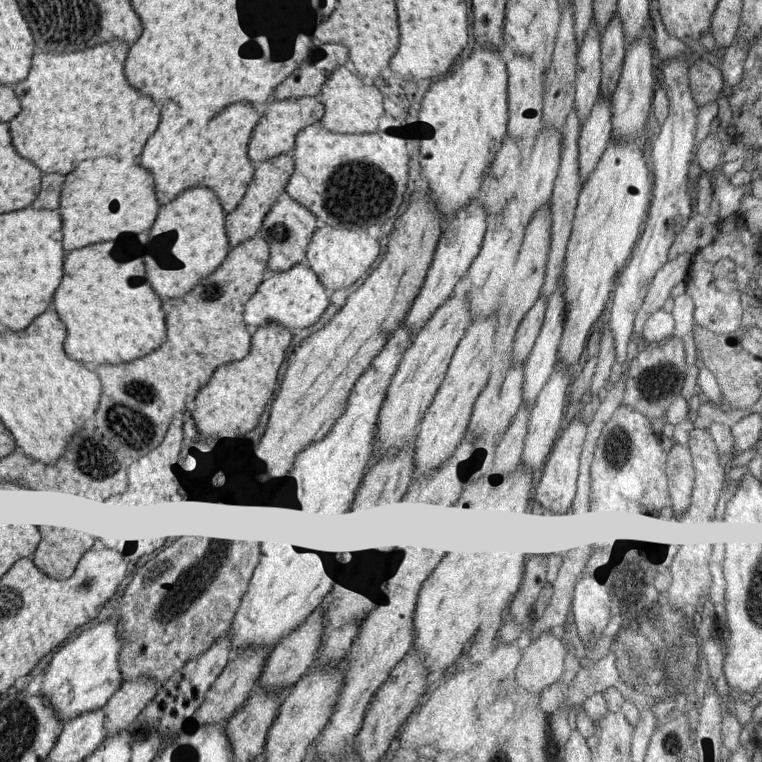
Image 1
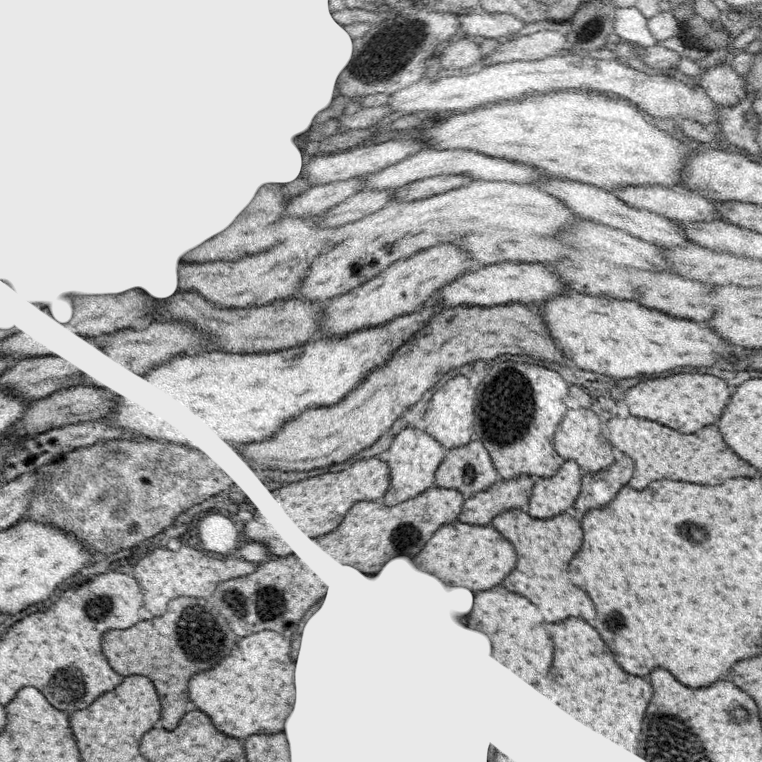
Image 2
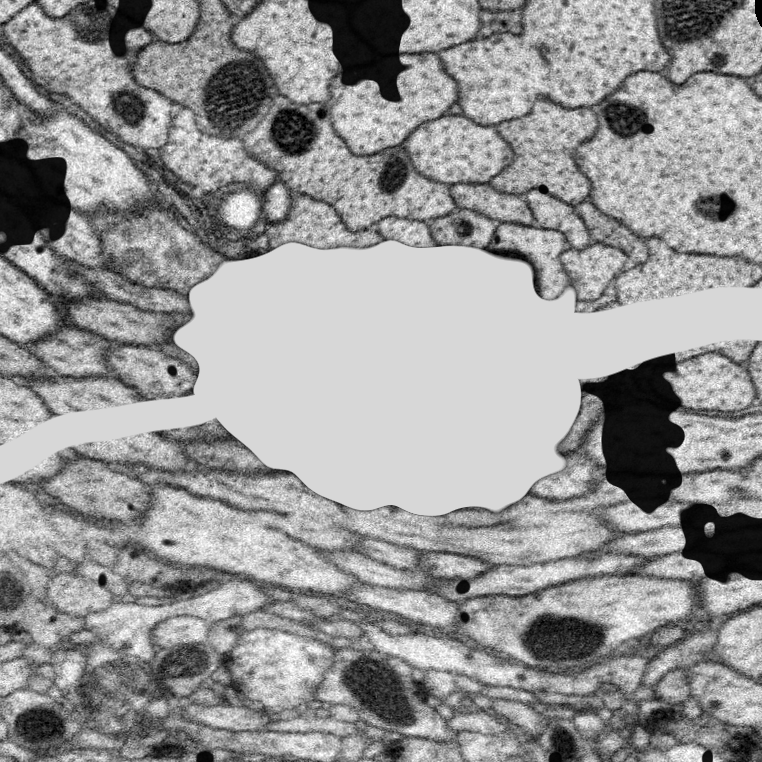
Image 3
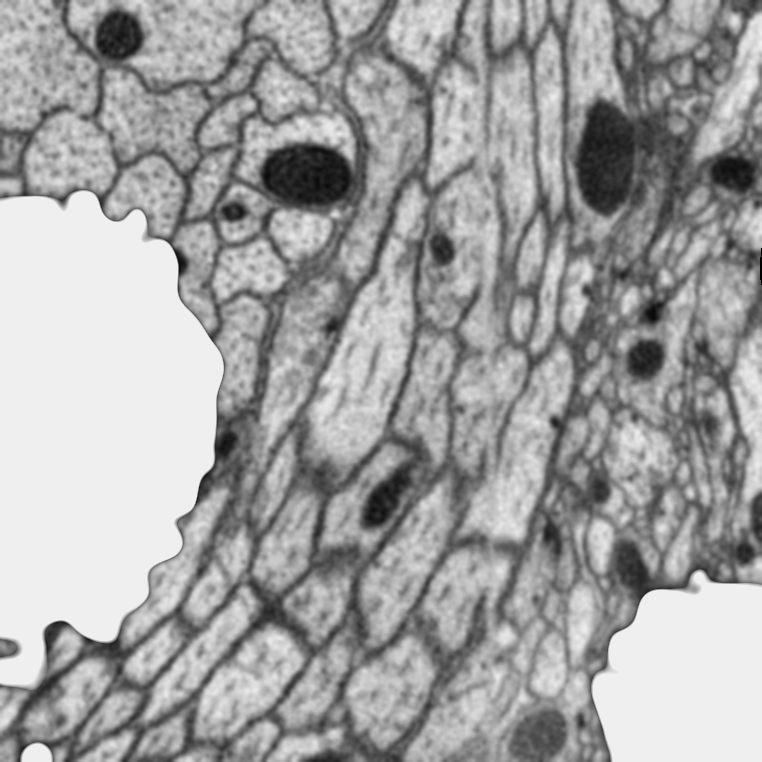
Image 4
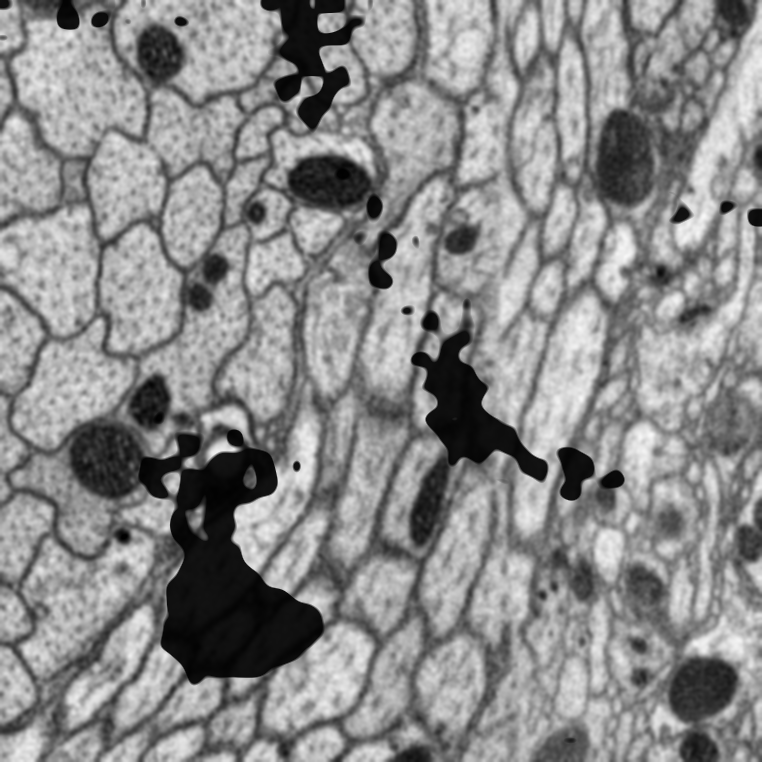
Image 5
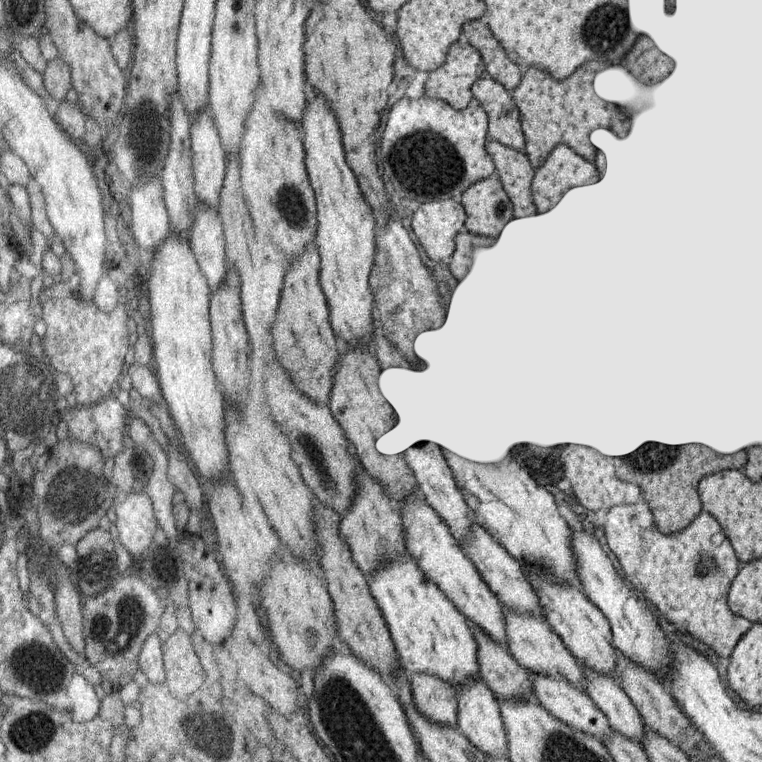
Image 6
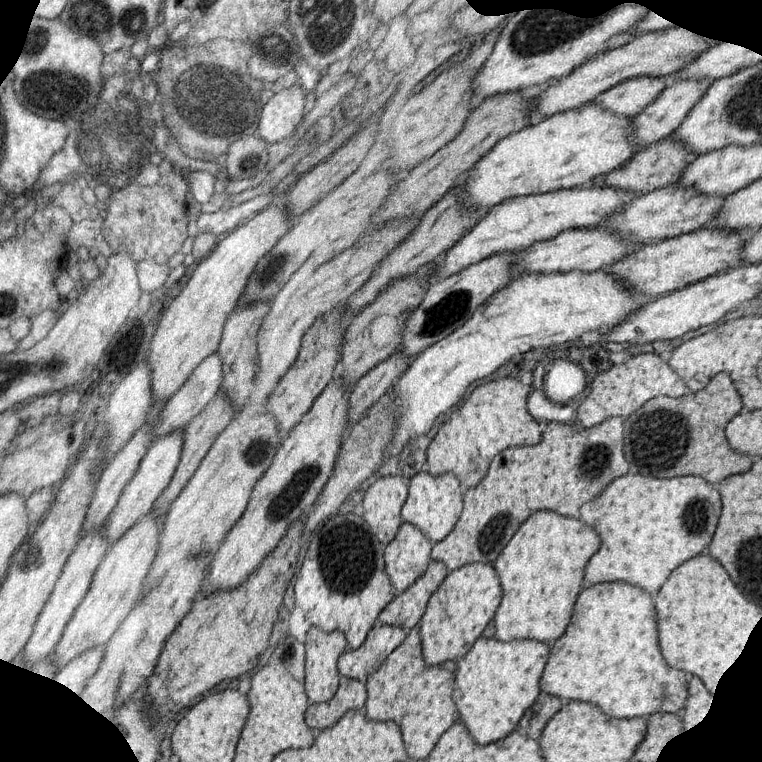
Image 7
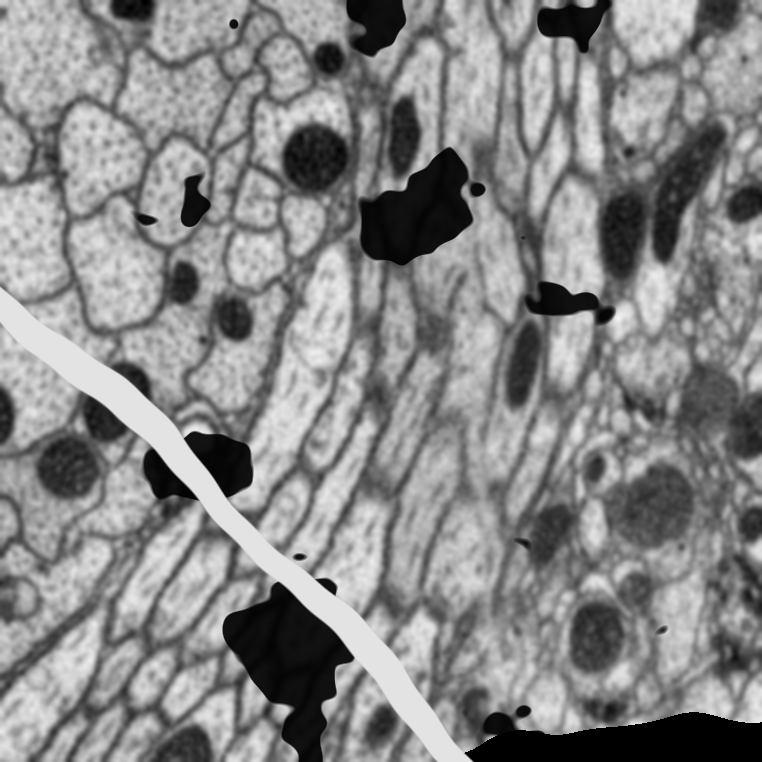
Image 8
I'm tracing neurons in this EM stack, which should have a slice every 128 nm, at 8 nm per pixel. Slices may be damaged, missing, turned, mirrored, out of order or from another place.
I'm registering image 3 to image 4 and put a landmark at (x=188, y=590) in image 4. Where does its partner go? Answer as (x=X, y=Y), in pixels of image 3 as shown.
(x=116, y=234)

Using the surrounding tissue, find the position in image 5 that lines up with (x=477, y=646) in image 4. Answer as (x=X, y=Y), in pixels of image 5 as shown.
(x=507, y=668)

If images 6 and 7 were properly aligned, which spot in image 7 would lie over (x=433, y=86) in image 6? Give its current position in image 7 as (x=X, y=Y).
(x=316, y=633)

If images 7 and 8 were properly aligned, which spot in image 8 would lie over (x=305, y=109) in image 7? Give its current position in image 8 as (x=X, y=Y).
(x=576, y=549)

